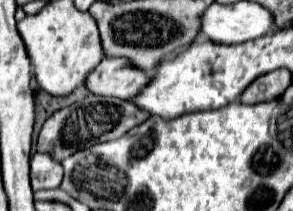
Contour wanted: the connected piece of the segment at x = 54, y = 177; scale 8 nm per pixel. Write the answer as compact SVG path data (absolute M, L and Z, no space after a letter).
M42 152L32 154L30 166L32 166L30 180L32 180L34 190L58 188L60 186L60 182L62 182L62 164L58 160L54 160L52 154L42 154Z

